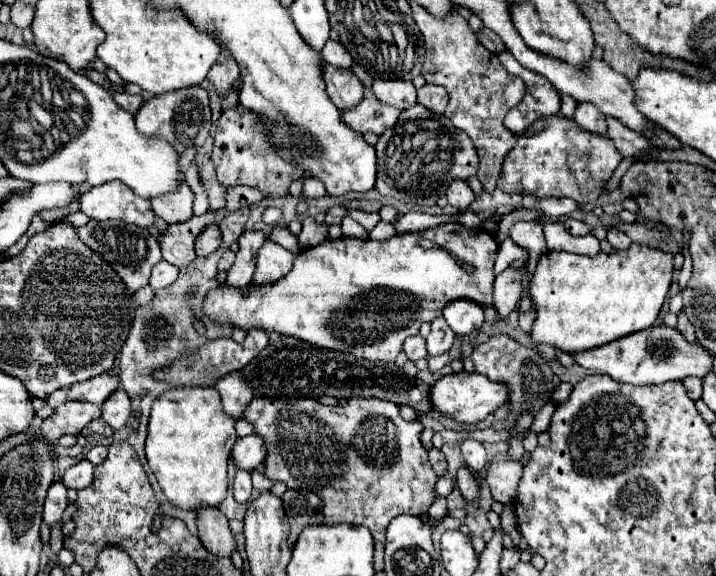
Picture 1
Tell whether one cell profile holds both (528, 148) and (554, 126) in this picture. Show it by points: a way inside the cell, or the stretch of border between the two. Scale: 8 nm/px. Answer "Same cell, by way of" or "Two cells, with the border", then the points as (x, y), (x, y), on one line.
Same cell, by way of (543, 143)

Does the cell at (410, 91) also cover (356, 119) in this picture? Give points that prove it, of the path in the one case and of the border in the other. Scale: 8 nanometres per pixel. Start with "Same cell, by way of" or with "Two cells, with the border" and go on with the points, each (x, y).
Two cells, with the border (373, 79), (371, 89), (376, 100), (398, 108), (401, 111)

